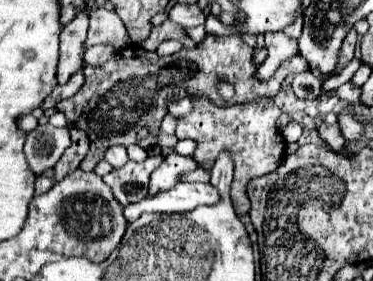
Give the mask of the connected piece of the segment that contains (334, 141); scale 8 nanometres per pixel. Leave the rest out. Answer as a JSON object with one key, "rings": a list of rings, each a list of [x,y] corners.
{"rings":[[[322,123],[320,125],[320,135],[322,135],[322,139],[338,153],[342,153],[342,155],[346,155],[346,157],[354,157],[354,153],[350,151],[350,149],[346,149],[346,143],[344,143],[344,137],[342,137],[342,133],[338,131],[338,125],[326,125],[326,123]]]}

